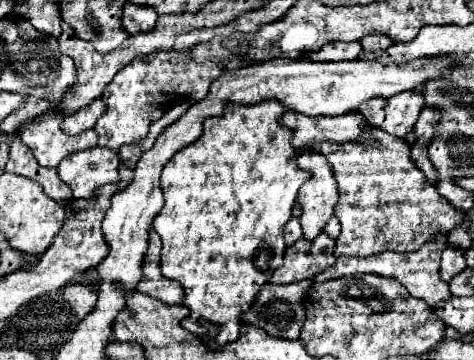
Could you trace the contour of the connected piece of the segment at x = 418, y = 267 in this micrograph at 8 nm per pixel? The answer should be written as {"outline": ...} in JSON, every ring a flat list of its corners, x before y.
{"outline":[[439,236,439,240,435,240,435,244,427,244,427,248,419,248,419,252,381,252,381,254,369,256,369,258,345,258,343,256,343,258,337,258,335,266,317,274,313,280,327,282,331,278,343,278,343,276,353,276,353,274,379,274,385,278,399,280,413,298,421,298,431,308,435,308,437,302,451,298,449,286,447,286,447,282,441,280,441,274,439,274,439,262,441,262,439,252,443,252,445,248,447,248,447,240,443,240,443,236]]}

